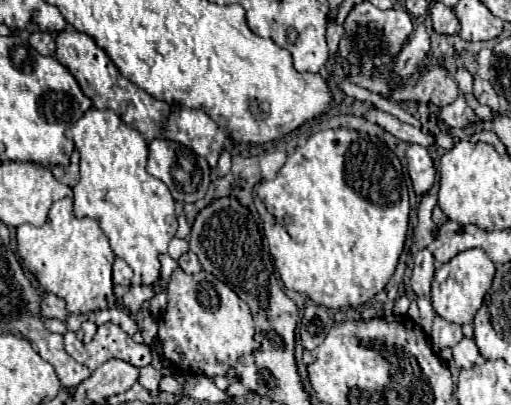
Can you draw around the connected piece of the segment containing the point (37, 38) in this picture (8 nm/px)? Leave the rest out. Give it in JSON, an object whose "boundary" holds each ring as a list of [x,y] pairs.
{"boundary":[[[35,32],[29,38],[29,44],[43,56],[55,56],[55,40],[47,32]]]}

